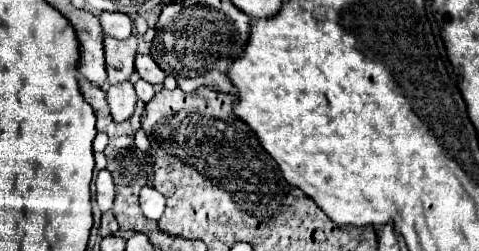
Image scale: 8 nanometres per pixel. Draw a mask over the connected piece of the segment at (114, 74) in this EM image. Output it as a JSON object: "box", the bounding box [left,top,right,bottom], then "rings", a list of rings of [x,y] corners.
{"box":[103,36,137,84],"rings":[[[103,36],[105,62],[107,62],[107,80],[109,84],[123,82],[135,70],[135,54],[137,54],[137,38],[131,36],[127,40],[115,40],[111,36]]]}

